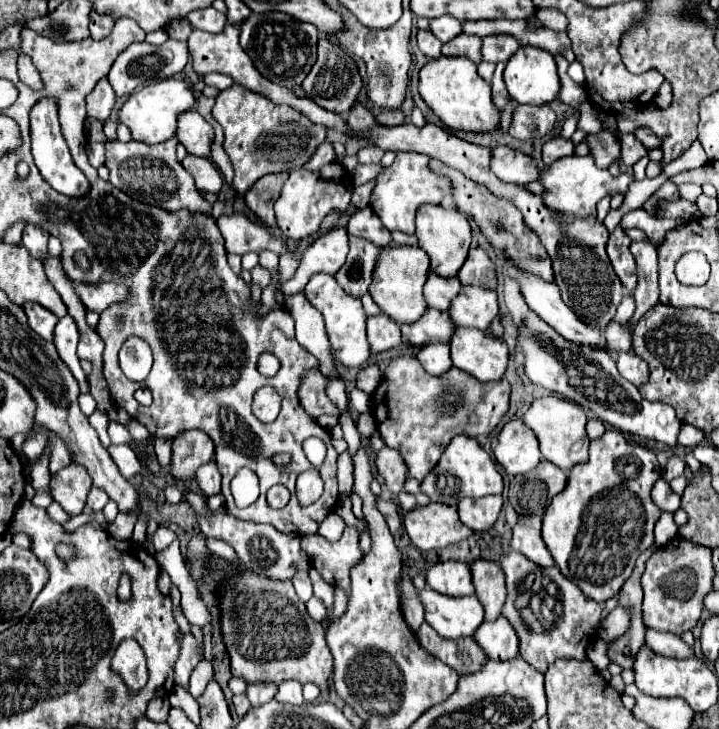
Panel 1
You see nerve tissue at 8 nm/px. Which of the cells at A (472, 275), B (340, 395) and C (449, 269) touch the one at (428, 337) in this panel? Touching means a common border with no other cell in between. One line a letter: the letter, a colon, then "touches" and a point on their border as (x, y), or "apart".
A: apart
B: apart
C: apart

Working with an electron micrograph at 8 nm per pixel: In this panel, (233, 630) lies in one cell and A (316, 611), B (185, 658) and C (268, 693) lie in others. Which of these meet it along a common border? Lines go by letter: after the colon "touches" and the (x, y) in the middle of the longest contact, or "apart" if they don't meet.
A: touches (310, 615)
B: apart
C: touches (264, 681)

